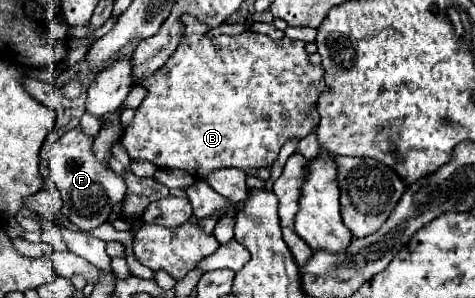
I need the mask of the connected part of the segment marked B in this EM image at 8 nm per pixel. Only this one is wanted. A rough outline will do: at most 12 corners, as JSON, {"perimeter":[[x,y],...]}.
{"perimeter":[[186,36],[140,84],[132,160],[266,168],[318,126],[300,40]]}

